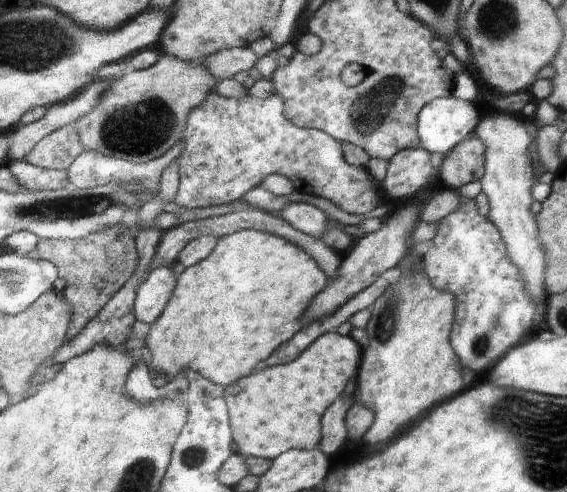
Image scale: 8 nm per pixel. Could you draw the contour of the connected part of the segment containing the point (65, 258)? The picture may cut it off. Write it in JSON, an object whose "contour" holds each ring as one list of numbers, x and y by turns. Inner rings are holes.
{"contour":[[125,223,80,240,41,239,37,249,42,259,59,265,60,276,67,280,63,293,74,306,74,320,68,340,76,339,94,318,100,316,114,295,138,272,141,263,137,239,128,234]]}

